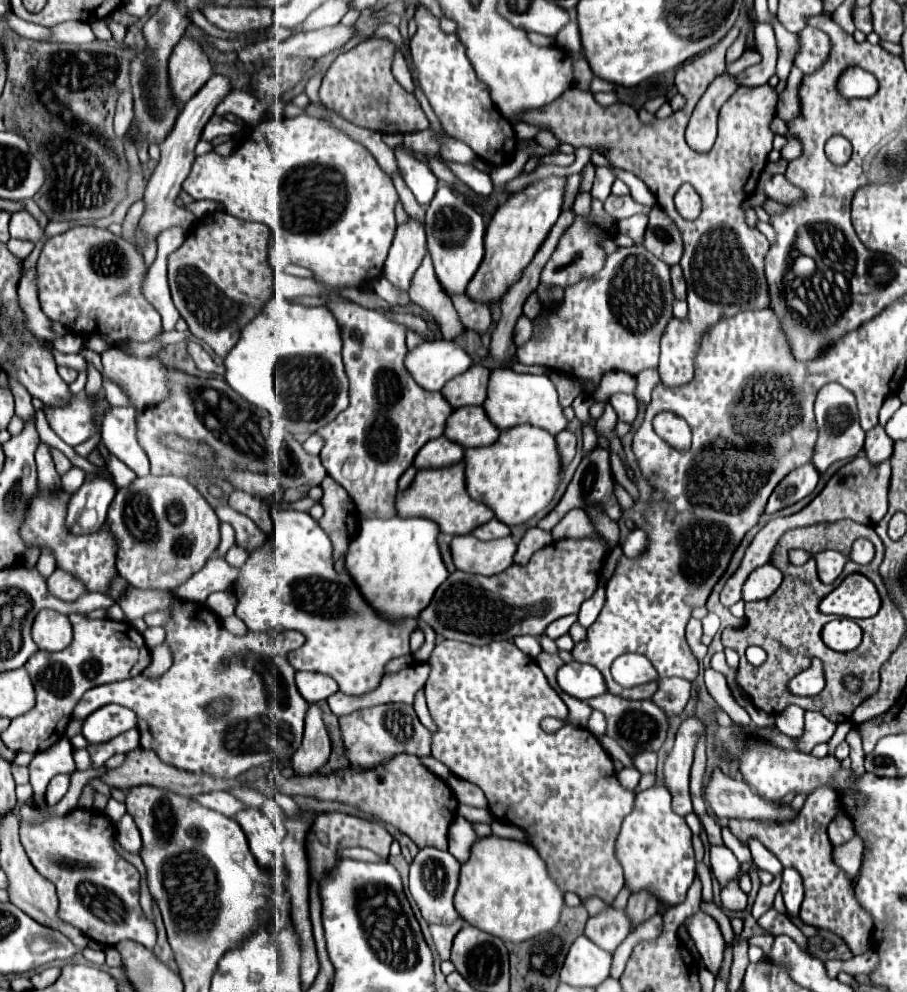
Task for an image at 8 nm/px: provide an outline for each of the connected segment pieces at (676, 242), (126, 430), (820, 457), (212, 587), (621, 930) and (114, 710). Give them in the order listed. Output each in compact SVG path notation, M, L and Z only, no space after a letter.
M653 207L649 213L649 225L643 237L643 247L667 265L679 263L683 255L681 235L673 221L659 207Z
M111 407L103 419L101 441L123 461L137 477L149 475L149 459L137 440L137 409L135 407Z
M829 383L825 387L821 387L821 391L817 393L817 401L815 401L815 417L817 417L817 427L819 427L819 439L817 439L817 447L815 447L815 457L813 457L813 465L823 473L831 463L841 461L841 459L853 459L865 443L865 431L859 425L859 417L857 417L857 405L855 399L851 399L853 393L847 391L845 387L841 387L839 383Z
M211 557L205 567L191 577L191 581L183 583L175 593L193 603L203 603L213 591L225 591L231 589L233 581L237 579L239 569L227 565L225 559L221 557Z
M607 905L601 913L589 917L585 925L585 935L605 951L615 951L617 945L629 935L631 919L625 909L615 909Z
M105 705L85 719L83 737L89 743L99 745L135 727L137 727L137 717L131 709L123 705Z

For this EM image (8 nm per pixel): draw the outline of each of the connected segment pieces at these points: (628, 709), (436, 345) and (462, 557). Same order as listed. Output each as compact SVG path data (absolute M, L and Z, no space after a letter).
M605 693L605 695L599 695L599 697L591 699L589 705L605 715L605 719L607 719L605 735L615 739L629 755L637 755L637 753L643 753L643 751L659 751L661 745L667 739L669 717L651 699L629 701L629 699Z
M433 339L409 351L405 365L423 389L441 391L449 379L467 371L473 365L473 359L459 343Z
M459 535L451 541L451 553L457 569L479 575L497 575L513 563L517 543L511 535L493 541L479 541L473 535Z

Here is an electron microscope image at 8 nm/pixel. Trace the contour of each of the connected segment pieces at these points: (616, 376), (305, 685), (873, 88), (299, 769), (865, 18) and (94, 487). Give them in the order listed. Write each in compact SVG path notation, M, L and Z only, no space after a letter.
M611 371L601 379L601 385L595 393L599 399L609 399L615 393L633 393L635 391L635 377L623 371Z
M297 671L295 673L295 683L299 693L309 701L309 703L317 703L327 699L329 695L333 695L337 691L337 683L327 677L327 675L319 675L319 673L311 673L311 671Z
M847 67L837 81L837 89L845 99L857 99L857 97L871 97L877 93L877 79L865 69L859 67Z
M311 705L305 717L303 743L297 749L297 753L291 757L295 775L299 777L317 775L319 769L327 763L329 755L331 755L331 741L325 723L321 719L321 709L317 705Z
M857 7L853 11L853 21L855 21L855 27L859 31L863 31L865 35L869 35L873 31L873 15L871 15L869 7Z
M105 477L83 483L83 487L69 499L65 527L73 535L90 534L101 529L115 493L117 487Z

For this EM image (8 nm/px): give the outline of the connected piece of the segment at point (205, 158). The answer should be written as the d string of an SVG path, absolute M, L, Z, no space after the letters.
M305 113L273 123L273 127L271 121L261 121L253 127L249 139L229 157L217 155L215 151L195 157L183 189L193 199L223 203L225 211L239 219L259 221L271 229L281 229L291 261L311 269L315 279L329 287L355 287L367 277L369 281L379 277L397 229L393 211L399 195L392 179L379 169L369 149L347 137L341 129L331 127L327 121Z

